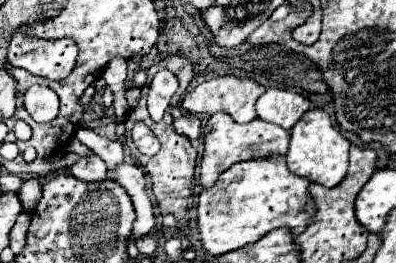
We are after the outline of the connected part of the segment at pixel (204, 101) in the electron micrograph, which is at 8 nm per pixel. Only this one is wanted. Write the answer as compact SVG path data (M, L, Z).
M219 75L219 77L211 77L203 83L199 83L191 93L185 95L183 99L183 107L189 113L205 113L205 115L213 115L217 111L225 111L229 113L237 123L247 123L251 119L257 117L255 113L255 101L263 95L265 87L259 85L253 79L247 77L235 77L235 75Z

